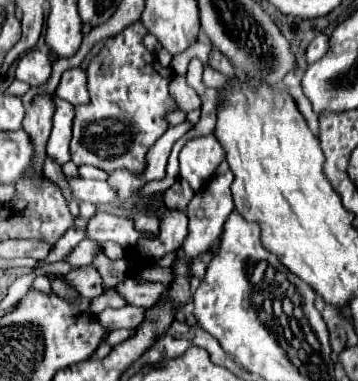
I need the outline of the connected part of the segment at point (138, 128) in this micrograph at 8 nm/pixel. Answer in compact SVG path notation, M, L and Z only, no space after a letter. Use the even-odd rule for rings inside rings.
M141 22L127 26L121 34L107 38L105 48L89 64L87 76L89 76L91 104L83 106L83 108L75 108L75 126L73 126L73 140L71 140L71 158L77 166L91 164L105 172L129 170L131 174L141 176L147 166L145 156L147 156L149 148L169 128L167 114L177 110L177 104L169 94L169 84L171 84L175 72L171 68L163 68L157 62L155 54L151 54L143 46L145 34L147 34L147 30L143 28Z

